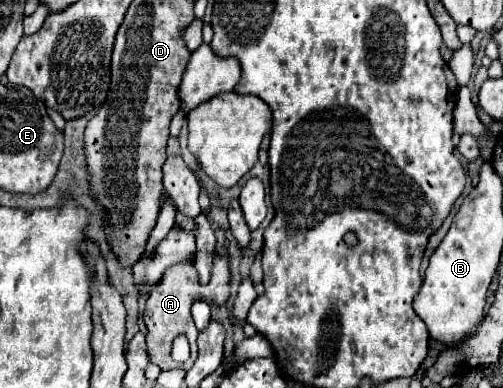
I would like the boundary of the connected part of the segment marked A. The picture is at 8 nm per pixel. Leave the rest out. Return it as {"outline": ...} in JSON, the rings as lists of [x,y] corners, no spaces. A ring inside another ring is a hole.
{"outline":[[[219,250],[215,252],[215,260],[213,260],[213,272],[211,272],[211,280],[209,284],[199,284],[197,278],[197,268],[193,262],[181,262],[175,264],[171,268],[167,268],[165,276],[161,278],[161,282],[157,286],[153,286],[147,306],[143,310],[143,322],[147,326],[147,352],[153,364],[157,364],[161,370],[171,370],[171,368],[185,368],[189,370],[191,364],[197,358],[197,328],[193,324],[191,318],[191,304],[195,300],[203,300],[211,306],[223,306],[229,300],[229,288],[231,288],[231,268],[229,268],[229,260],[227,256],[219,254]],[[175,336],[185,336],[189,340],[189,348],[191,348],[191,356],[187,362],[177,364],[171,358],[171,344],[175,340]]]}

